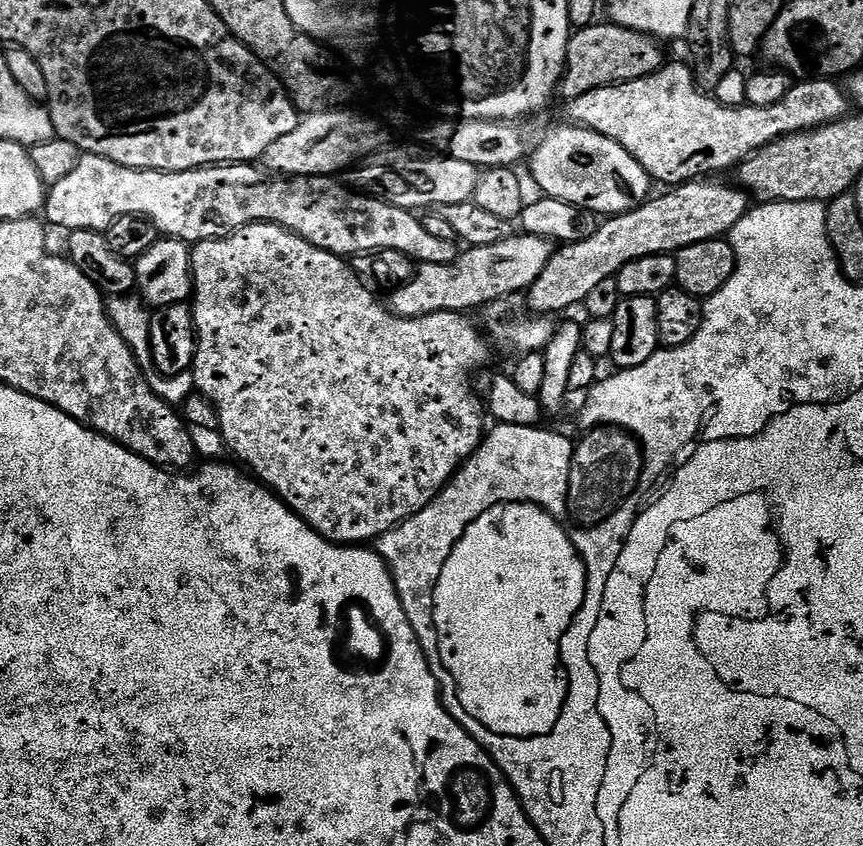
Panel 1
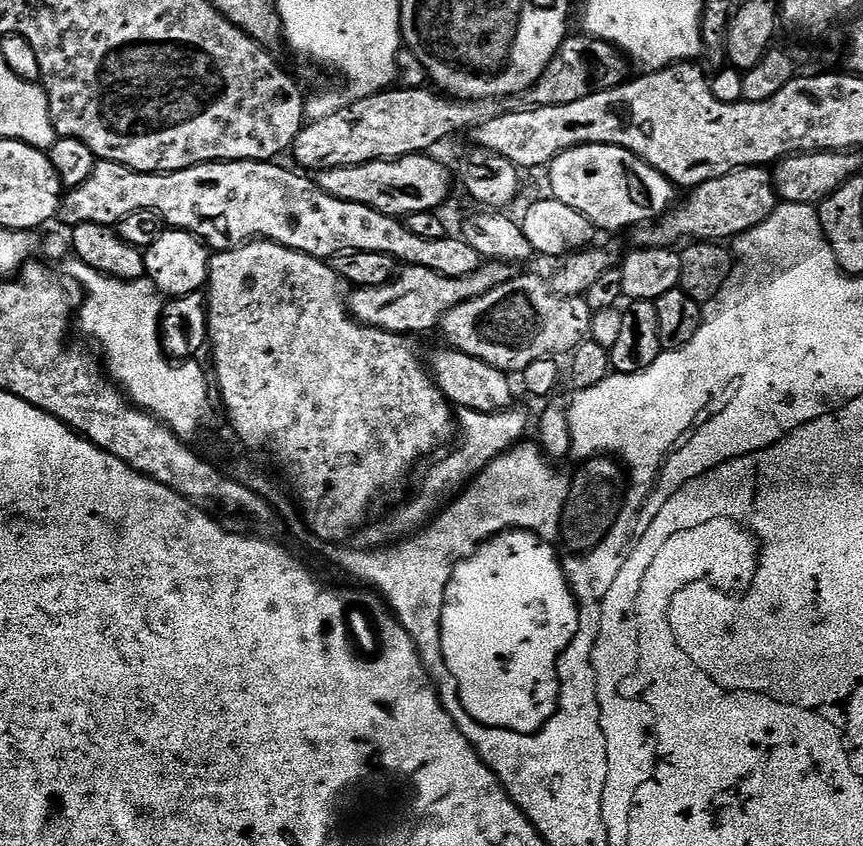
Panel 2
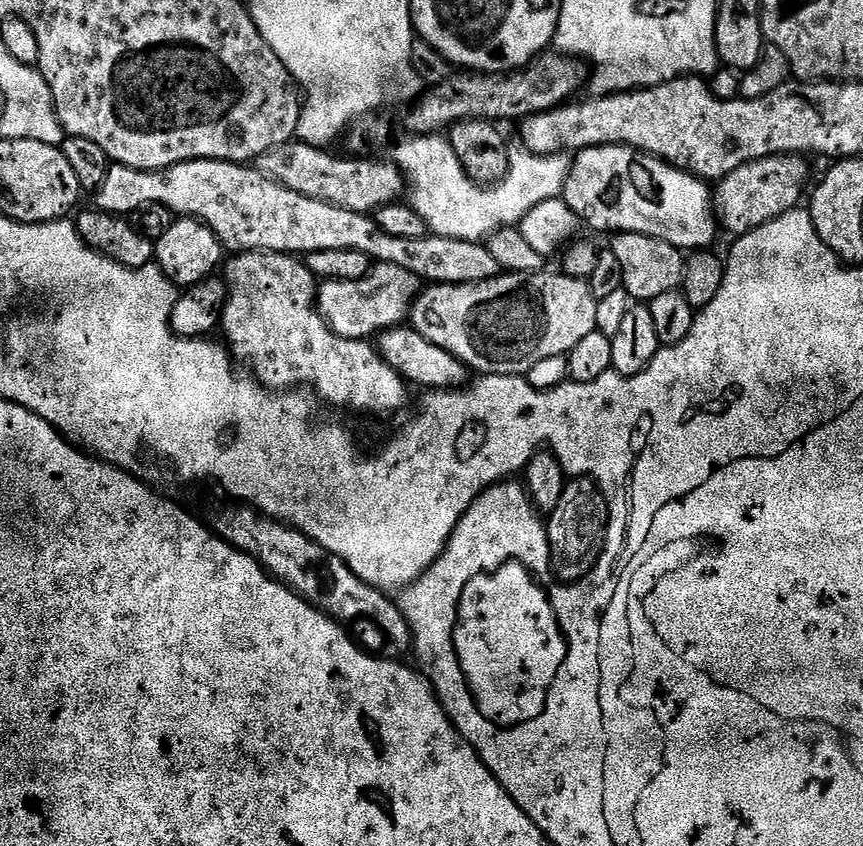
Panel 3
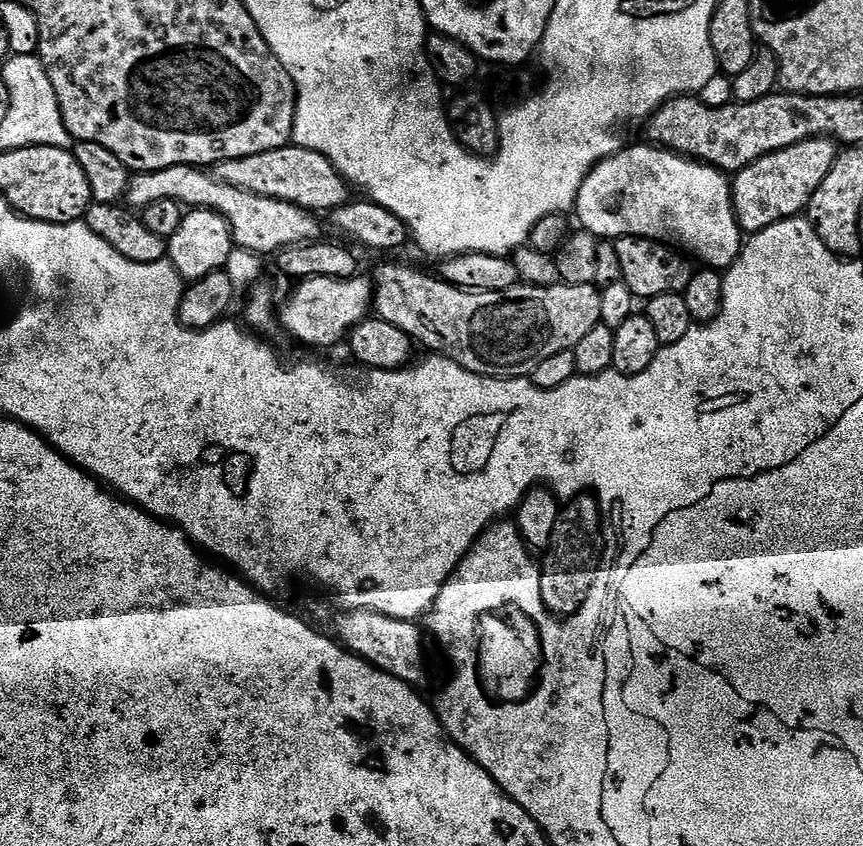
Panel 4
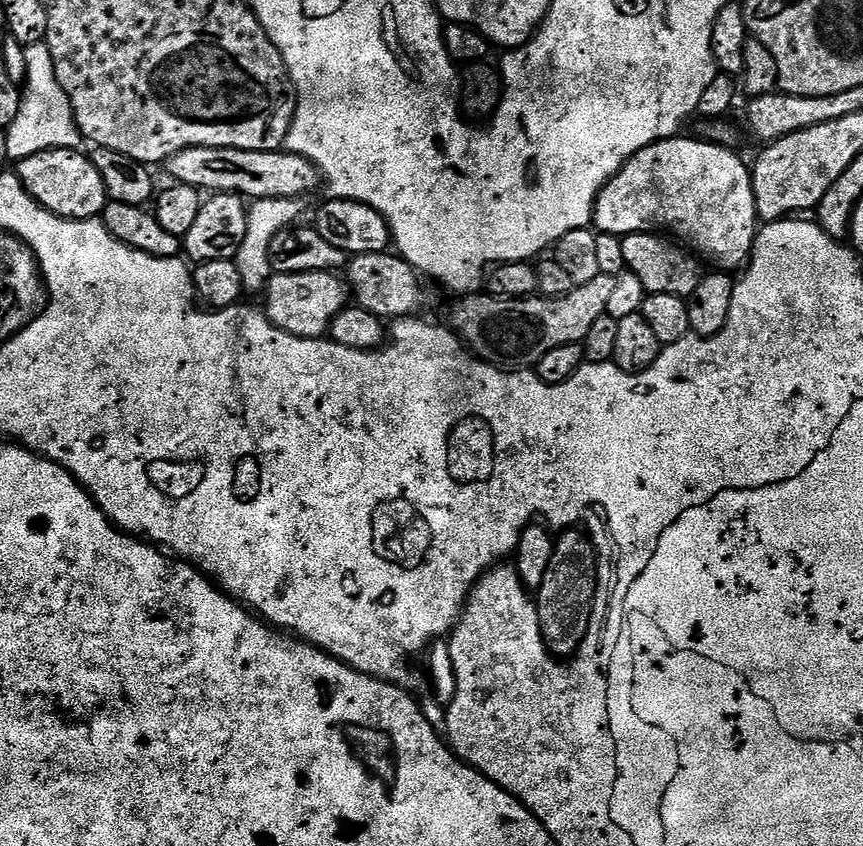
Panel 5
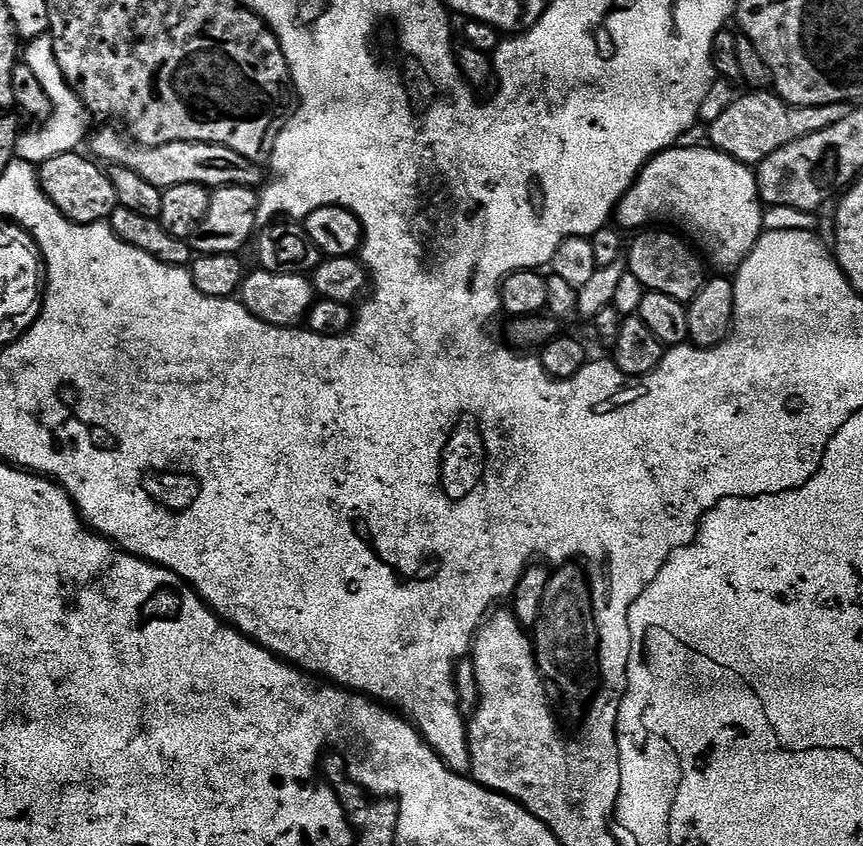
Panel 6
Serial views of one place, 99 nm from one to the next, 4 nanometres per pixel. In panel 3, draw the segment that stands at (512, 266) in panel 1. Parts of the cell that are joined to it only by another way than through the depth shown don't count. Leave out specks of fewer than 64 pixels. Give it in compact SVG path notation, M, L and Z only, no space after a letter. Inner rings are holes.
M377 263L361 280L325 280L318 288L318 307L320 315L327 320L332 332L342 338L362 340L375 337L387 328L403 325L409 319L412 303L422 291L420 277L410 274L410 270L402 270L402 266Z

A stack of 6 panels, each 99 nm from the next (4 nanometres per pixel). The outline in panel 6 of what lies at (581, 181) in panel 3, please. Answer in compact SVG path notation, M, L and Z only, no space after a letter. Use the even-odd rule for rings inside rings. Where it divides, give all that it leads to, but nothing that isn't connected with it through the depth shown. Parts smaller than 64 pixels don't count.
M680 147L668 148L645 164L617 204L615 219L620 219L621 229L644 230L659 225L659 220L664 223L661 225L675 226L703 253L711 267L713 264L724 274L735 273L751 254L764 228L765 209L758 194L756 173L714 147Z

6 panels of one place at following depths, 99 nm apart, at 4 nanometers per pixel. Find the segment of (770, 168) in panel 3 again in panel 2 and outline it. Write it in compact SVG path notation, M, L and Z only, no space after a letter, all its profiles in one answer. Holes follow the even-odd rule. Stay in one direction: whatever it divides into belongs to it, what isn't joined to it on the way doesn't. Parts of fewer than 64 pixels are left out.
M764 166L739 168L710 182L702 182L687 196L685 204L677 203L659 220L639 225L631 233L633 245L636 248L672 248L679 240L728 242L758 226L778 206L773 173Z

